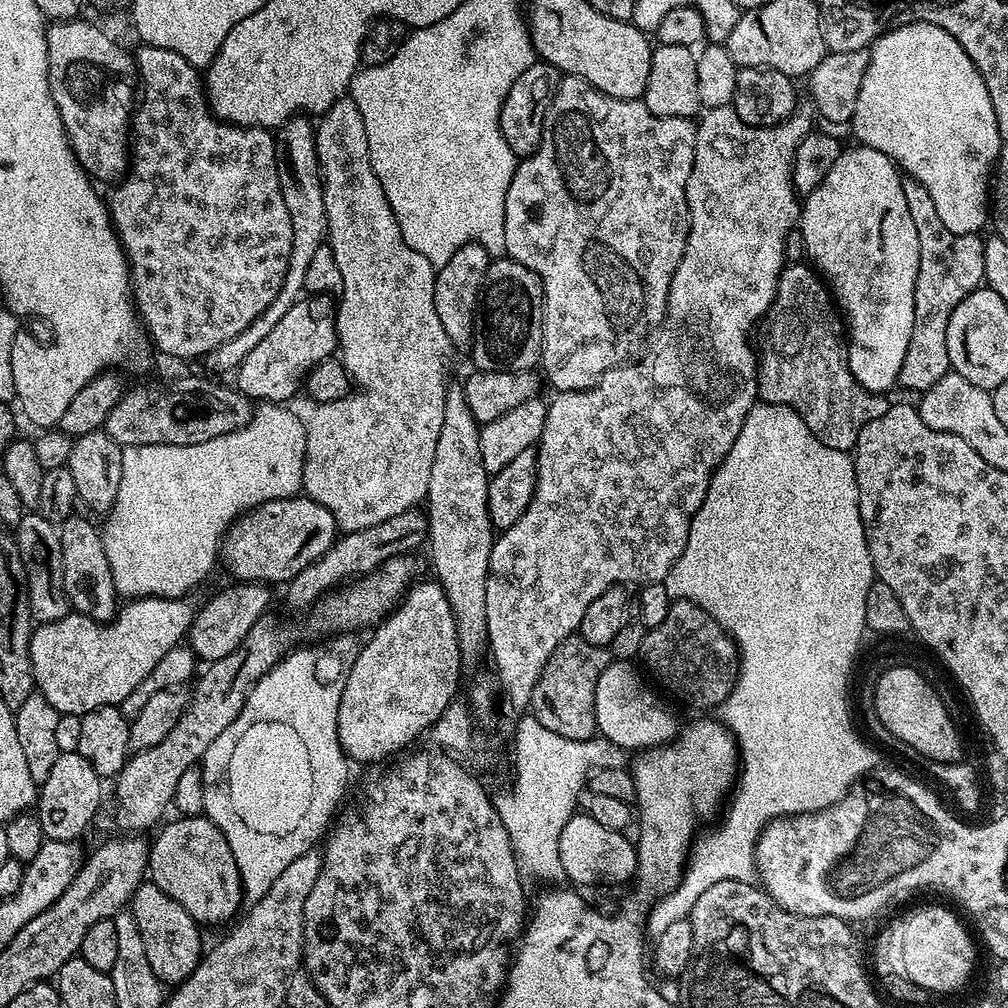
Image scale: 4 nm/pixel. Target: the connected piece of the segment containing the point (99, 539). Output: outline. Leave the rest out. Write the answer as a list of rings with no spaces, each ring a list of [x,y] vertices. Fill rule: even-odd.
[[[73,514],[59,525],[60,541],[62,542],[62,570],[64,571],[64,593],[68,596],[68,603],[82,616],[89,616],[91,620],[110,622],[118,611],[118,593],[114,586],[114,578],[110,570],[110,562],[106,558],[106,546],[99,527],[96,528],[84,516]]]

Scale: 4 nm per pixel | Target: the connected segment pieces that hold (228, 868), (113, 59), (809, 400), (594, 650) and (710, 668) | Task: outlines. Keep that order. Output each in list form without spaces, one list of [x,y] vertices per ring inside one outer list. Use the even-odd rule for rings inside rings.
[[[203,814],[176,818],[173,824],[167,824],[159,829],[156,841],[153,839],[150,844],[148,872],[151,883],[170,894],[170,898],[201,926],[220,924],[232,915],[235,917],[241,911],[240,871],[222,830]]]
[[[85,18],[52,22],[46,28],[46,50],[48,51],[48,81],[50,94],[56,103],[58,114],[68,135],[68,145],[79,160],[84,171],[93,181],[116,182],[130,168],[130,125],[134,115],[132,87],[138,84],[136,65],[131,55],[127,56],[102,29]]]
[[[785,263],[780,272],[776,300],[772,303],[767,324],[768,337],[764,340],[764,349],[759,349],[756,370],[756,390],[759,399],[766,404],[778,404],[781,408],[790,408],[793,412],[802,413],[808,428],[823,444],[839,452],[851,453],[856,447],[860,431],[871,420],[881,416],[890,404],[889,401],[884,401],[883,395],[867,392],[854,378],[848,365],[846,328],[834,303],[833,293],[807,263]]]
[[[573,634],[565,638],[550,654],[532,691],[530,714],[549,730],[564,738],[588,740],[597,735],[596,687],[602,670],[610,663],[608,648],[599,648],[586,638]]]
[[[673,600],[665,620],[645,631],[639,659],[678,699],[696,708],[719,709],[736,685],[736,643],[706,610],[689,600]]]

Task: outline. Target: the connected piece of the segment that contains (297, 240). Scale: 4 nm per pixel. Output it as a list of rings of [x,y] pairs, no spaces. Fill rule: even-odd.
[[[300,132],[292,136],[288,144],[288,153],[283,153],[278,163],[278,174],[282,194],[286,198],[286,210],[290,210],[290,226],[292,227],[292,245],[290,246],[290,262],[286,270],[286,278],[282,282],[282,290],[270,302],[270,306],[257,318],[260,324],[272,324],[272,320],[280,320],[290,306],[297,304],[302,298],[306,270],[313,261],[313,255],[328,239],[328,223],[326,222],[326,202],[324,186],[320,174],[320,166],[316,159],[316,149],[311,139],[304,140]]]

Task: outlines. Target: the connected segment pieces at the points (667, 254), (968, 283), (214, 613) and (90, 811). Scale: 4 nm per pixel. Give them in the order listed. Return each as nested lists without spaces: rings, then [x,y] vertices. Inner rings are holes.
[[[565,75],[561,79],[558,90],[550,102],[550,110],[546,110],[544,139],[532,151],[532,155],[523,157],[517,163],[516,173],[510,182],[510,190],[506,190],[504,207],[507,259],[516,260],[532,271],[540,280],[544,291],[544,329],[540,364],[556,392],[573,392],[594,387],[604,372],[616,368],[619,364],[629,363],[645,347],[643,344],[647,342],[648,335],[652,331],[653,335],[663,325],[664,317],[668,314],[668,295],[672,275],[674,270],[678,270],[678,262],[682,262],[688,241],[686,186],[690,178],[690,170],[694,166],[695,149],[696,124],[691,119],[655,116],[645,106],[643,99],[610,98],[606,93],[599,92],[593,84],[577,76]]]
[[[905,175],[902,179],[902,194],[906,194],[906,207],[910,209],[910,219],[914,222],[914,230],[918,230],[918,278],[914,282],[914,330],[910,334],[910,346],[906,346],[906,358],[902,358],[902,370],[898,381],[902,389],[909,388],[915,394],[923,394],[927,388],[934,386],[938,378],[942,378],[952,367],[950,350],[946,350],[946,326],[950,326],[950,314],[954,314],[954,306],[962,302],[976,288],[981,287],[984,280],[984,240],[976,234],[954,234],[946,230],[942,218],[938,218],[938,210],[934,210],[934,198],[926,194],[922,182]]]
[[[236,582],[233,588],[217,594],[213,600],[193,615],[190,629],[190,647],[201,661],[211,662],[224,659],[234,651],[250,633],[251,627],[269,611],[269,589],[260,582]],[[192,640],[192,641],[191,641]]]
[[[80,752],[60,753],[58,762],[54,762],[50,774],[39,785],[38,799],[34,805],[36,817],[42,822],[42,830],[49,840],[76,840],[88,828],[88,823],[96,816],[96,811],[100,808],[100,784],[102,777],[96,773],[94,766],[82,758]]]

